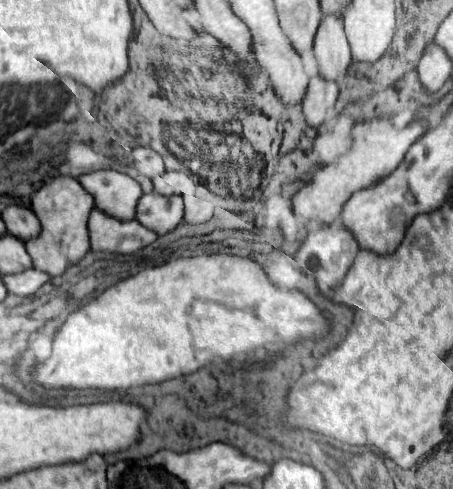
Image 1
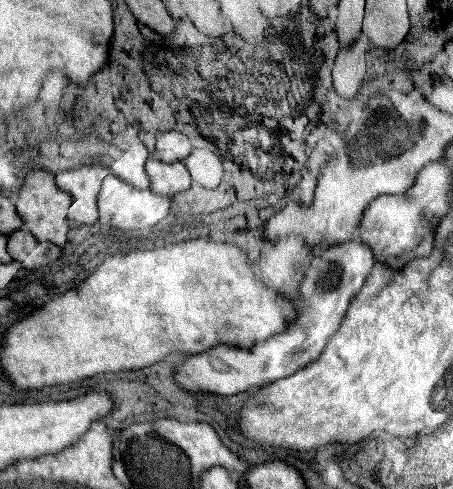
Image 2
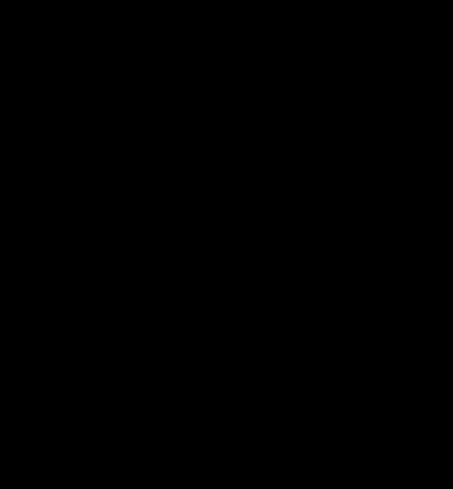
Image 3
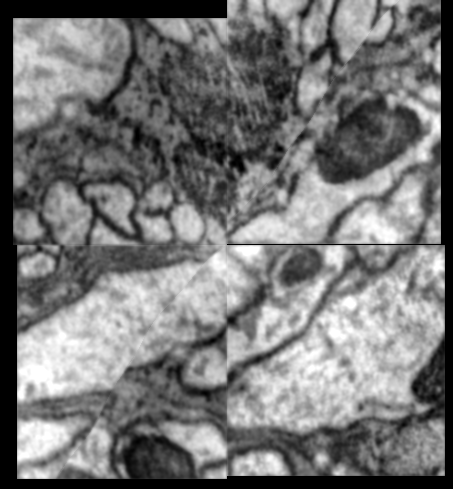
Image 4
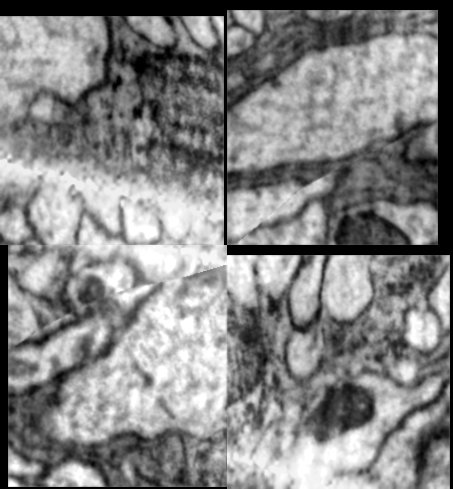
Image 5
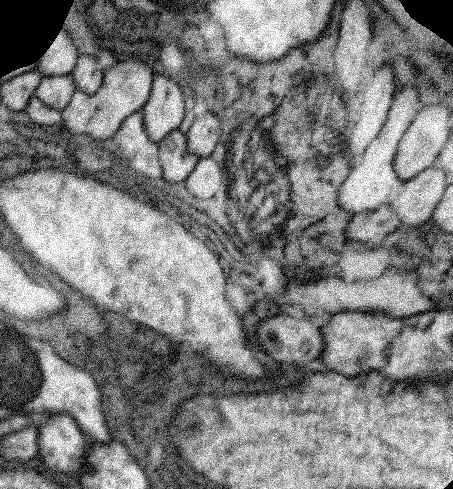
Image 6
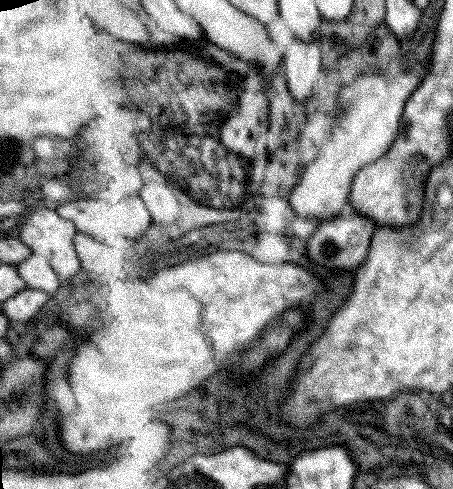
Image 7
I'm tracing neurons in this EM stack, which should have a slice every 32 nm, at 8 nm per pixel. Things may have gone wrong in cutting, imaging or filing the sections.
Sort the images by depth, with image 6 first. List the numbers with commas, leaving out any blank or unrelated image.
6, 1, 7, 5, 2, 4

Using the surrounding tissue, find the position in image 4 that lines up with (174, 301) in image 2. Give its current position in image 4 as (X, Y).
(192, 290)

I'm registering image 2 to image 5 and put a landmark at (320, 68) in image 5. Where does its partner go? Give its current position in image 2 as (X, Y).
(122, 276)

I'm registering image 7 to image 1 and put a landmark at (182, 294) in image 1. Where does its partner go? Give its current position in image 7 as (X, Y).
(189, 305)

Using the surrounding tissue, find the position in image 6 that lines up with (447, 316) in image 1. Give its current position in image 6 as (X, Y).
(355, 468)

